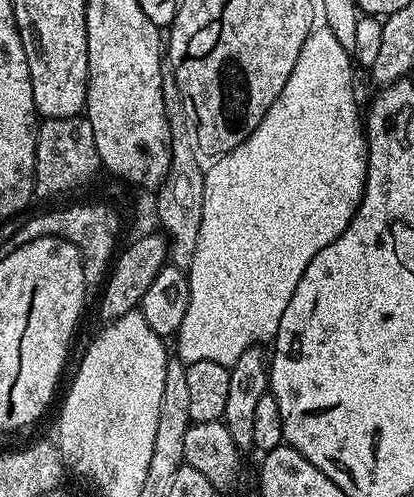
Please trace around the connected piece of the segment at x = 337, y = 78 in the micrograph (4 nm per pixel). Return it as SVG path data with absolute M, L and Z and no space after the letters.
M324 26L314 27L311 34L307 34L307 42L303 42L303 50L299 50L299 58L295 58L295 70L291 70L291 78L287 78L287 86L271 102L271 110L263 114L263 122L255 126L255 130L235 150L216 157L213 164L208 165L205 172L205 189L203 190L203 214L199 222L199 238L195 246L193 261L189 264L187 275L189 278L189 301L187 302L187 314L183 314L183 322L179 326L175 343L177 343L176 359L188 366L199 362L219 362L231 366L243 354L243 350L260 345L261 340L272 341L279 330L279 322L283 318L283 310L291 302L291 294L295 294L295 286L299 286L299 278L303 278L303 270L311 266L311 258L323 250L351 222L356 214L359 202L365 193L365 175L367 174L367 141L363 127L362 113L357 113L357 100L353 97L353 68L354 61L351 59L350 49L339 46L339 38L331 34L331 30Z

